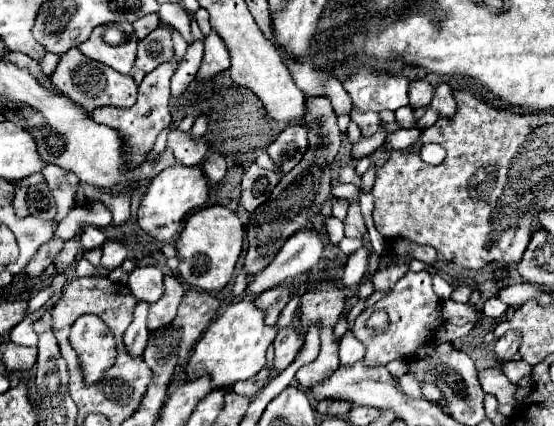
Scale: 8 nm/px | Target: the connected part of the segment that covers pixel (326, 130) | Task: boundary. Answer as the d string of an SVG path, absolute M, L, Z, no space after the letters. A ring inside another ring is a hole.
M307 96L305 126L309 130L309 148L303 160L281 178L267 204L263 204L261 208L257 208L257 212L251 214L247 226L249 250L245 256L245 270L249 272L249 276L257 274L257 270L261 272L277 256L285 240L305 228L305 222L309 222L319 212L319 206L327 198L331 198L331 202L335 200L331 196L327 172L335 162L335 156L341 146L341 130L337 126L337 114L333 112L333 106L325 96Z

